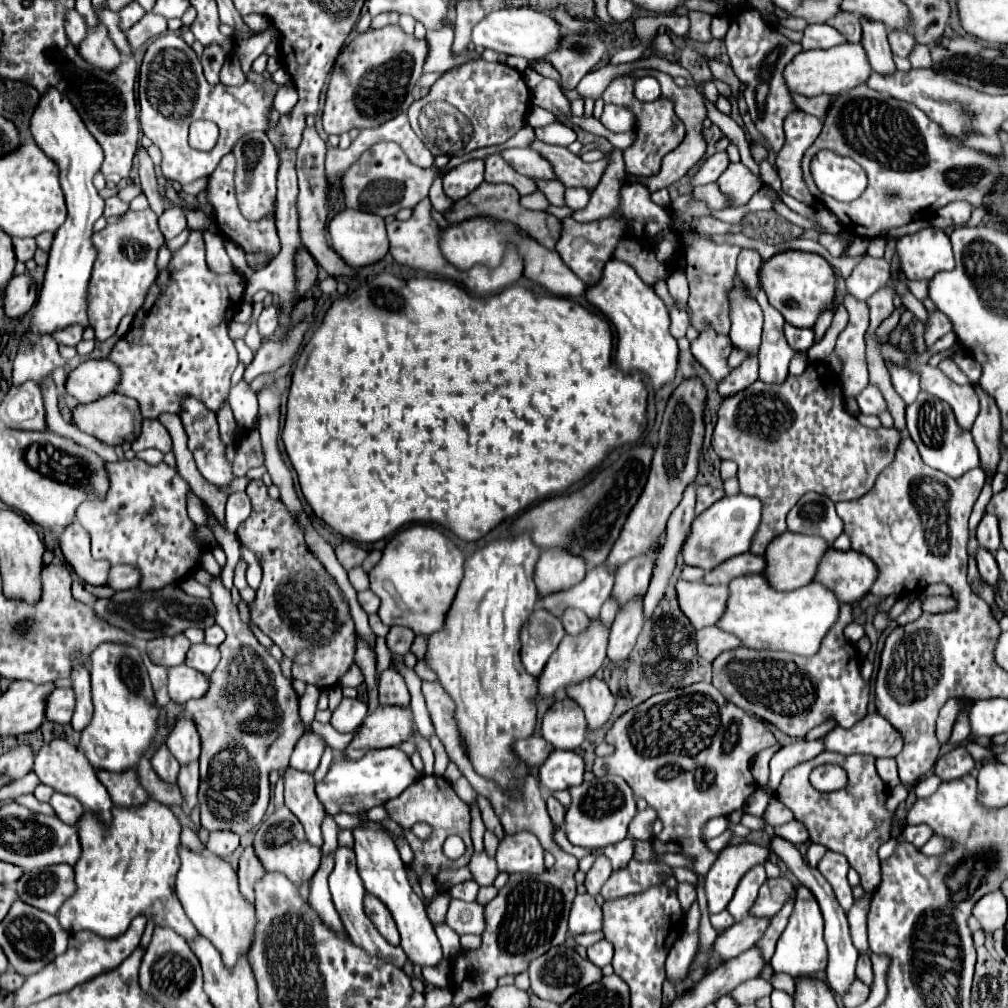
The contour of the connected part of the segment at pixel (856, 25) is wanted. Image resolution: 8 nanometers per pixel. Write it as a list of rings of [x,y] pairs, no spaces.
[[[840,11],[840,15],[836,15],[836,19],[828,21],[828,25],[832,25],[836,31],[840,31],[848,43],[862,41],[862,23],[860,23],[858,15],[850,15],[850,13]]]

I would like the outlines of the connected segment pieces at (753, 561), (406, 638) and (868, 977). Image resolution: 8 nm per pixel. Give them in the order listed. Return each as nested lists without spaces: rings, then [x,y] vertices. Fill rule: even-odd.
[[[744,553],[744,555],[736,555],[724,563],[720,563],[716,569],[712,569],[710,573],[706,573],[704,581],[712,583],[712,585],[728,585],[732,579],[740,577],[740,575],[748,575],[748,573],[764,573],[766,569],[766,559],[764,555],[754,555],[754,553]]]
[[[392,627],[390,633],[386,635],[386,643],[390,653],[404,657],[410,651],[410,645],[414,641],[414,633],[408,631],[406,627]]]
[[[858,959],[856,977],[858,977],[862,983],[872,985],[872,965],[870,965],[870,959]]]

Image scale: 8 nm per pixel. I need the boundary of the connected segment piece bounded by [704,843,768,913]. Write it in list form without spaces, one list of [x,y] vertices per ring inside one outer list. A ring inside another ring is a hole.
[[[752,843],[730,845],[722,849],[720,859],[716,859],[704,877],[704,891],[708,897],[710,913],[724,911],[734,895],[740,877],[756,863],[766,863],[766,859],[768,849]]]

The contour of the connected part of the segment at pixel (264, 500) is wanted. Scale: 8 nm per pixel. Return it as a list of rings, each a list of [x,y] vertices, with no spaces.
[[[264,481],[248,483],[246,493],[252,501],[252,515],[238,527],[236,535],[242,545],[258,555],[264,569],[262,585],[256,591],[252,607],[252,621],[290,661],[294,661],[296,651],[304,647],[314,653],[310,665],[292,665],[294,679],[316,685],[318,689],[334,687],[348,673],[354,657],[352,643],[356,643],[356,639],[348,603],[344,603],[336,581],[328,575],[328,571],[324,571],[324,565],[306,553],[302,533],[292,523],[288,511],[284,511],[284,503],[268,495]]]

